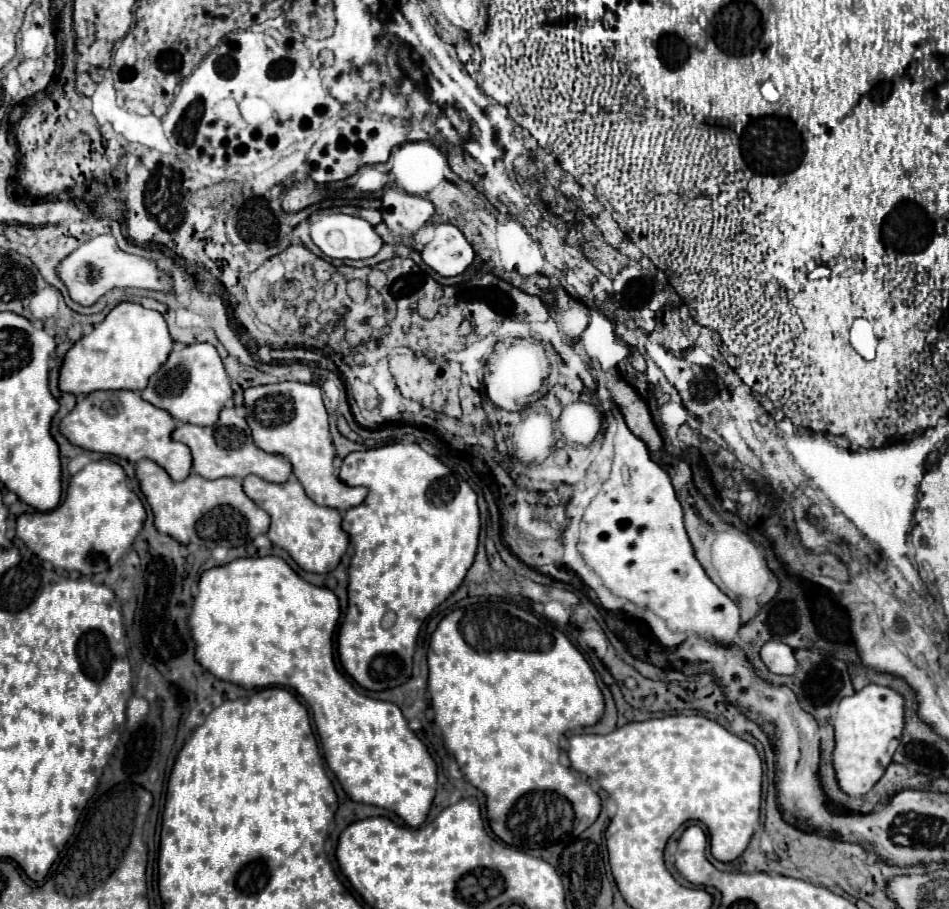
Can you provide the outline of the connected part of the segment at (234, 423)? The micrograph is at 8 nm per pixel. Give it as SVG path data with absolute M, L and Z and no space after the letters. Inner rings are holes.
M225 407L221 411L219 421L213 427L199 427L199 425L181 425L173 433L175 441L185 443L193 453L193 473L199 473L205 479L219 479L219 477L235 477L243 479L247 475L257 475L271 483L285 483L291 475L291 463L285 455L273 455L261 451L251 441L251 429L245 417L237 415L233 407ZM241 437L247 437L241 445Z

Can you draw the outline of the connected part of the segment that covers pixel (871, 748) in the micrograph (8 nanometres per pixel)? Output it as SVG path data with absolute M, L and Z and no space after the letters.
M869 683L851 697L843 697L835 717L833 763L841 789L847 795L865 795L893 761L905 727L905 699L891 687Z

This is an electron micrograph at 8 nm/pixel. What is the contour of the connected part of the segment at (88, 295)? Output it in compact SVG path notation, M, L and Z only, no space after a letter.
M101 235L79 245L79 249L75 249L67 259L59 263L57 271L63 283L67 285L71 299L81 305L93 305L99 297L103 297L111 289L135 287L135 289L151 289L151 291L163 291L163 293L173 291L171 273L161 271L153 259L123 253L117 247L115 237L111 235Z

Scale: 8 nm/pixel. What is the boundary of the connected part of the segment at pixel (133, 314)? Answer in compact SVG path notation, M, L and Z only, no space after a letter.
M119 303L101 325L97 325L89 335L85 335L81 341L77 341L69 353L65 355L61 373L59 373L59 387L61 391L79 395L79 393L91 393L97 389L131 389L131 391L143 391L147 387L147 381L151 375L159 371L159 367L167 361L173 339L169 335L165 317L159 311L145 309L137 303Z

